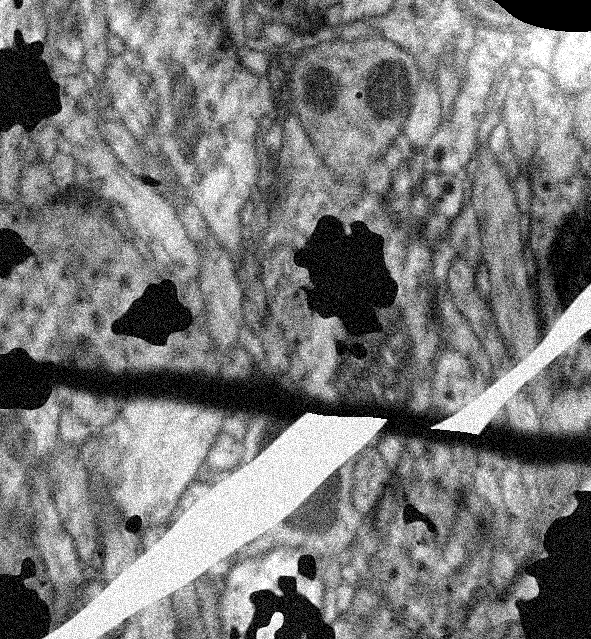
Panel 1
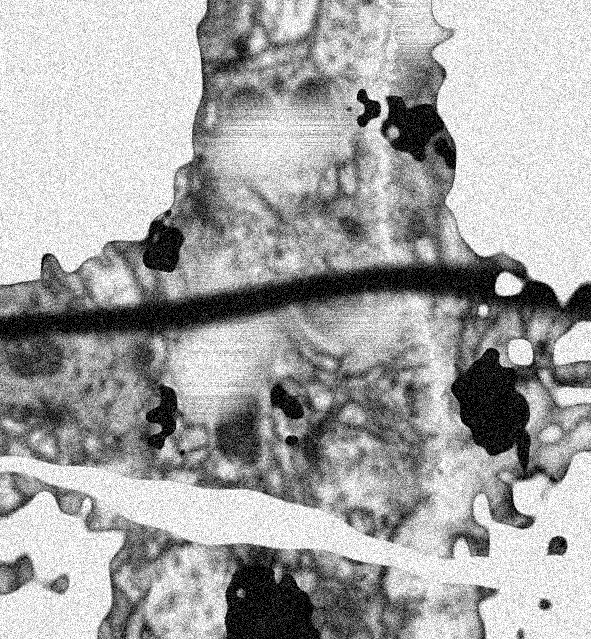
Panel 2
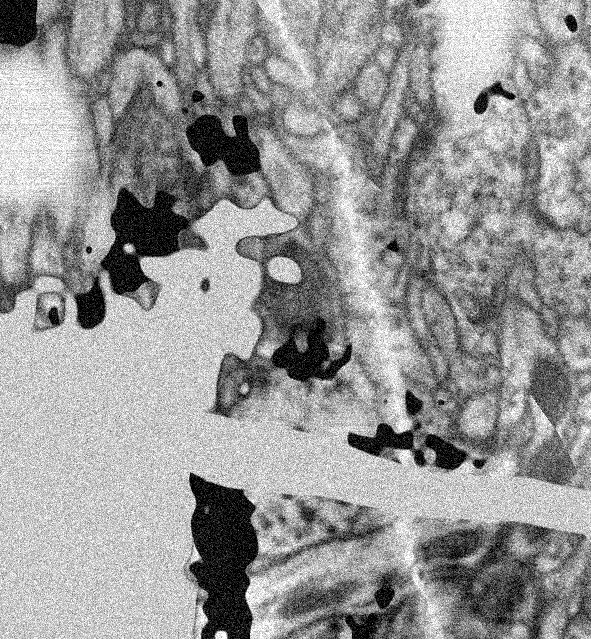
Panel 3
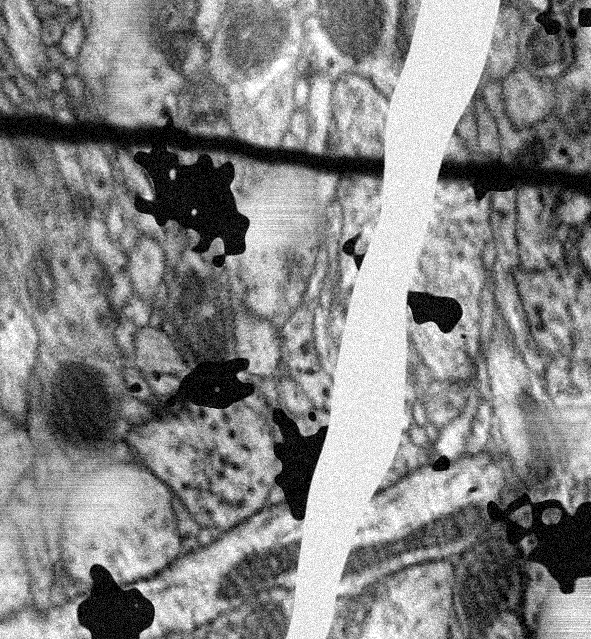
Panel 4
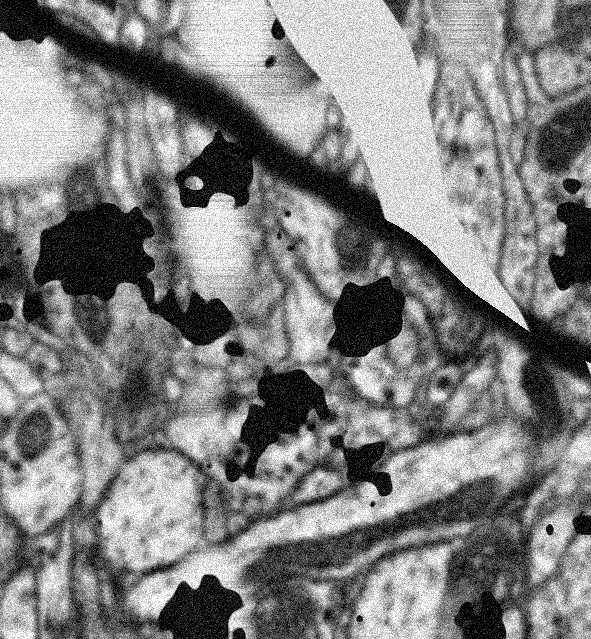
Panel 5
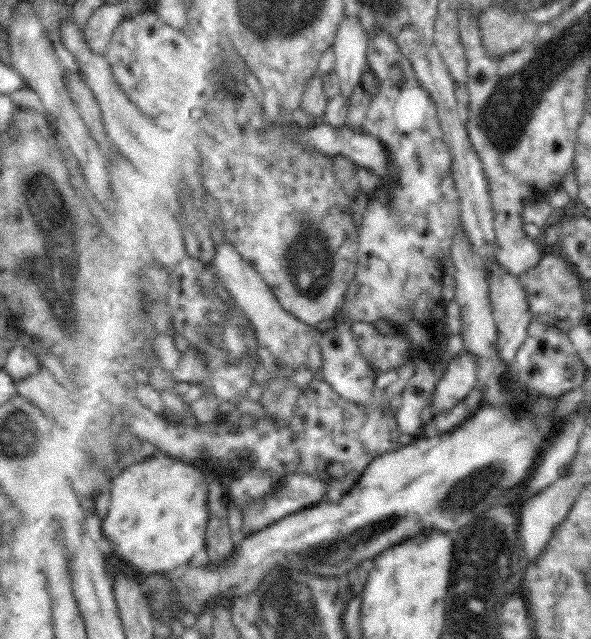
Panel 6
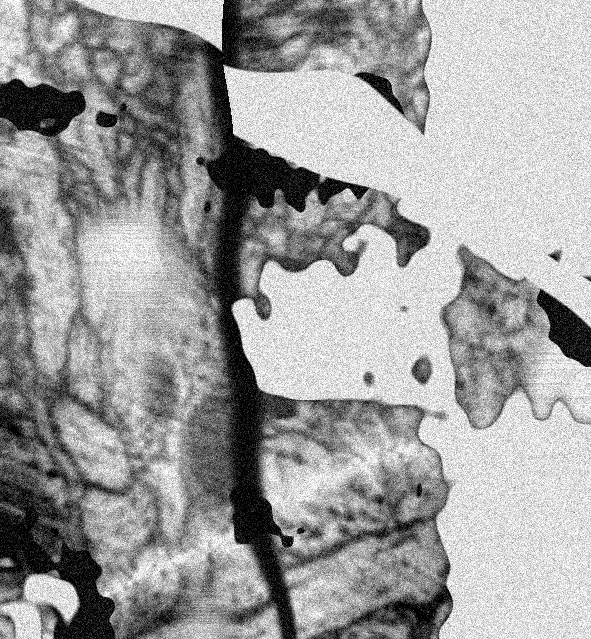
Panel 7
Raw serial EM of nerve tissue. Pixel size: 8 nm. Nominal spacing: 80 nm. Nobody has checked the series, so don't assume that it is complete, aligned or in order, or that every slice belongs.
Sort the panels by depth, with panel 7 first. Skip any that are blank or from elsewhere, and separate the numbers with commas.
7, 3, 4, 5, 6, 2, 1

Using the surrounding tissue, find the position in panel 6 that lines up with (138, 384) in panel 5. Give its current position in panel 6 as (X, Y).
(118, 406)

